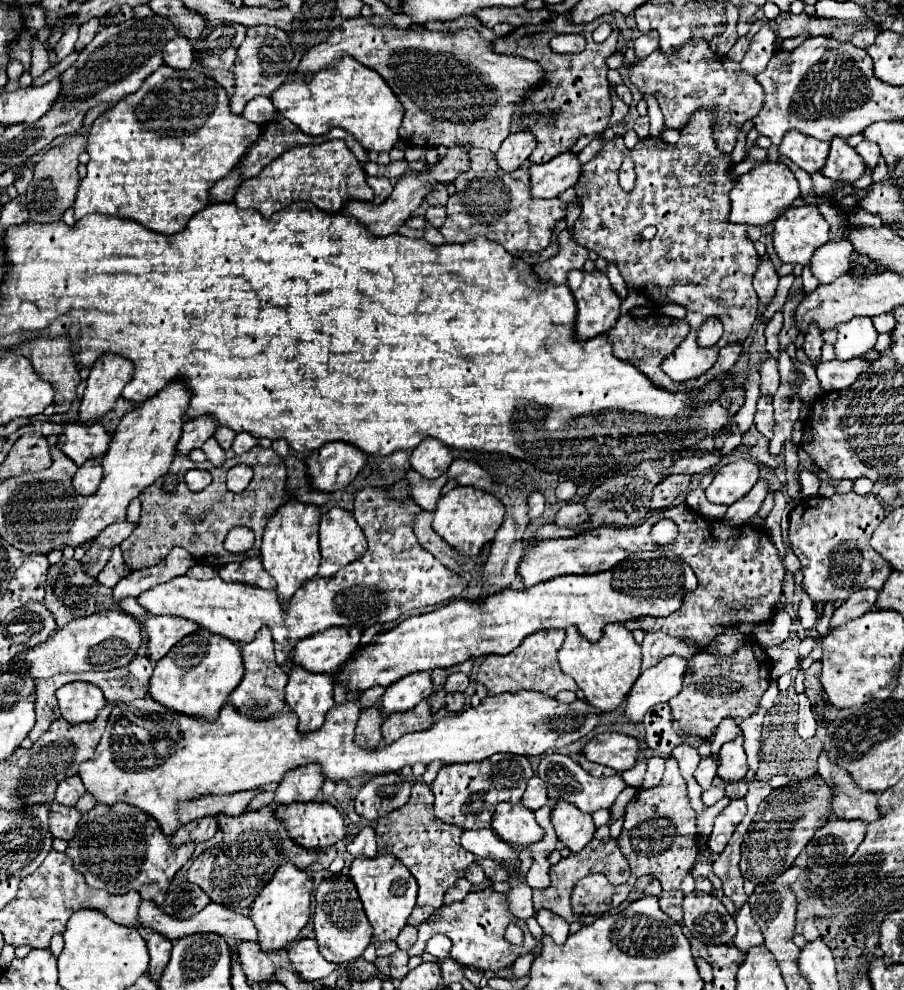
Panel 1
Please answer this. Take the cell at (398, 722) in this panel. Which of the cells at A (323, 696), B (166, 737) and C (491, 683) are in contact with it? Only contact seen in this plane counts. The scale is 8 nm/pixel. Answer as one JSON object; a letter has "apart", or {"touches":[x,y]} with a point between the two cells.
{"A":"apart","B":{"touches":[408,733]},"C":"apart"}

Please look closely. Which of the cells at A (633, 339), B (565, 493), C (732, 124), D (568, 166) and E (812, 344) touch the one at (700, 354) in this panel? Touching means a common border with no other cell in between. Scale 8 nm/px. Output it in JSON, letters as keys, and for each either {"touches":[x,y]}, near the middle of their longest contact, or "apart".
{"A":{"touches":[672,351]},"B":"apart","C":{"touches":[712,129]},"D":{"touches":[579,176]},"E":"apart"}

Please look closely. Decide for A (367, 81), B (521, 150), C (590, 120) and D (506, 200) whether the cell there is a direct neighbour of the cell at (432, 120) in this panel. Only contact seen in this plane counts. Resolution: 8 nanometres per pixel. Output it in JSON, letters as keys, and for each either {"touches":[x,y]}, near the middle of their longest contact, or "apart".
{"A":{"touches":[372,70]},"B":{"touches":[501,143]},"C":{"touches":[526,58]},"D":{"touches":[484,148]}}

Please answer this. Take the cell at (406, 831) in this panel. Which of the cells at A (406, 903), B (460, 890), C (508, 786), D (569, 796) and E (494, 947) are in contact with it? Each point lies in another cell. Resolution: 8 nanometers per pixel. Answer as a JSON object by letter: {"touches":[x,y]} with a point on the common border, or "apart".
{"A":{"touches":[411,875]},"B":{"touches":[450,887]},"C":{"touches":[437,816]},"D":"apart","E":{"touches":[432,915]}}

